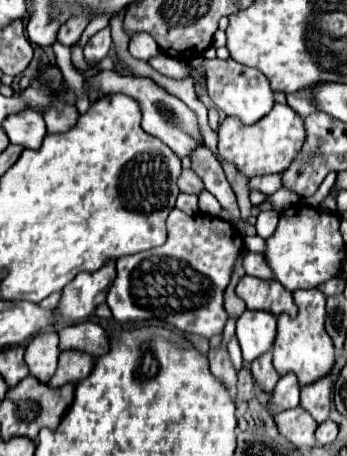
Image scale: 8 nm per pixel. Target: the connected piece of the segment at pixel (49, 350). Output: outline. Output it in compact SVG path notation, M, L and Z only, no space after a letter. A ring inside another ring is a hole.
M54 329L40 331L26 345L24 359L30 367L30 373L38 377L38 381L42 383L48 383L50 377L54 375L58 357L60 357L60 339Z

